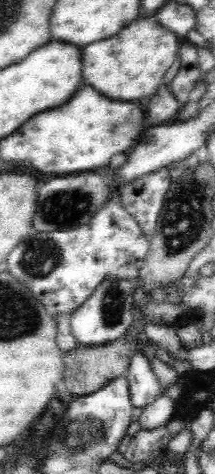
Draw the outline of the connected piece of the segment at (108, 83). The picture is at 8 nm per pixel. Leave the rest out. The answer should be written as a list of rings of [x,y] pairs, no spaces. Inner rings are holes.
[[[153,16],[130,22],[121,32],[82,48],[84,84],[95,87],[109,98],[144,104],[161,86],[163,76],[167,74],[167,70],[173,66],[173,61],[177,58],[179,52],[177,36],[178,34],[165,28]]]

